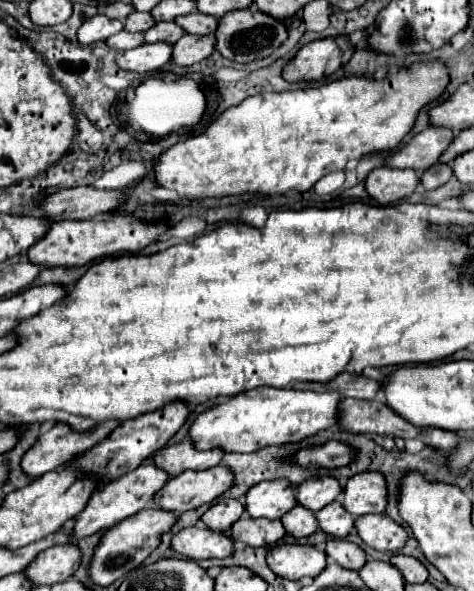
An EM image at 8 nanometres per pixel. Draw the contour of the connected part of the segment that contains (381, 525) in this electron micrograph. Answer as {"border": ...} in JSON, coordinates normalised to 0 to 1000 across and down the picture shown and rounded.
{"border":[[[816,868],[762,871],[749,878],[749,895],[757,909],[795,932],[838,936],[859,919],[859,898],[833,885]]]}

